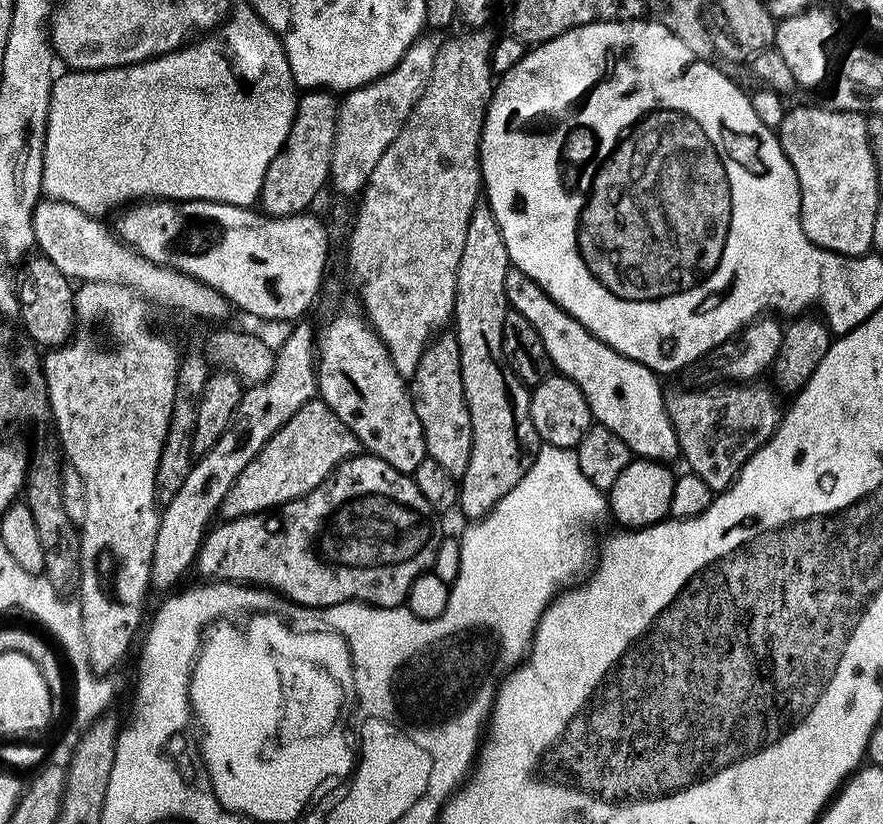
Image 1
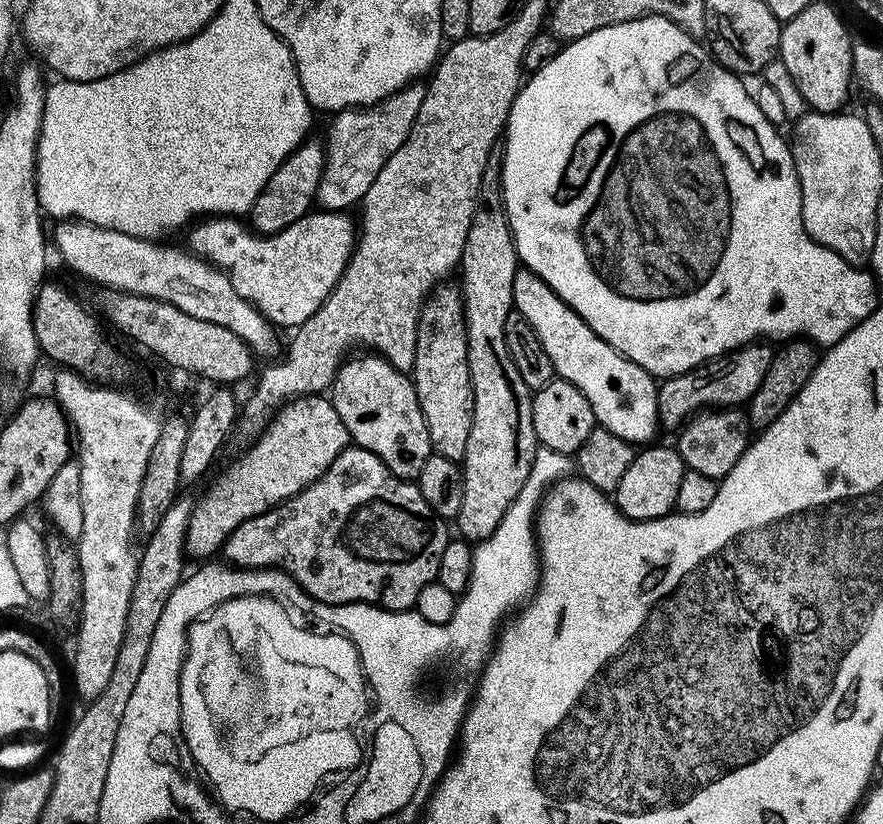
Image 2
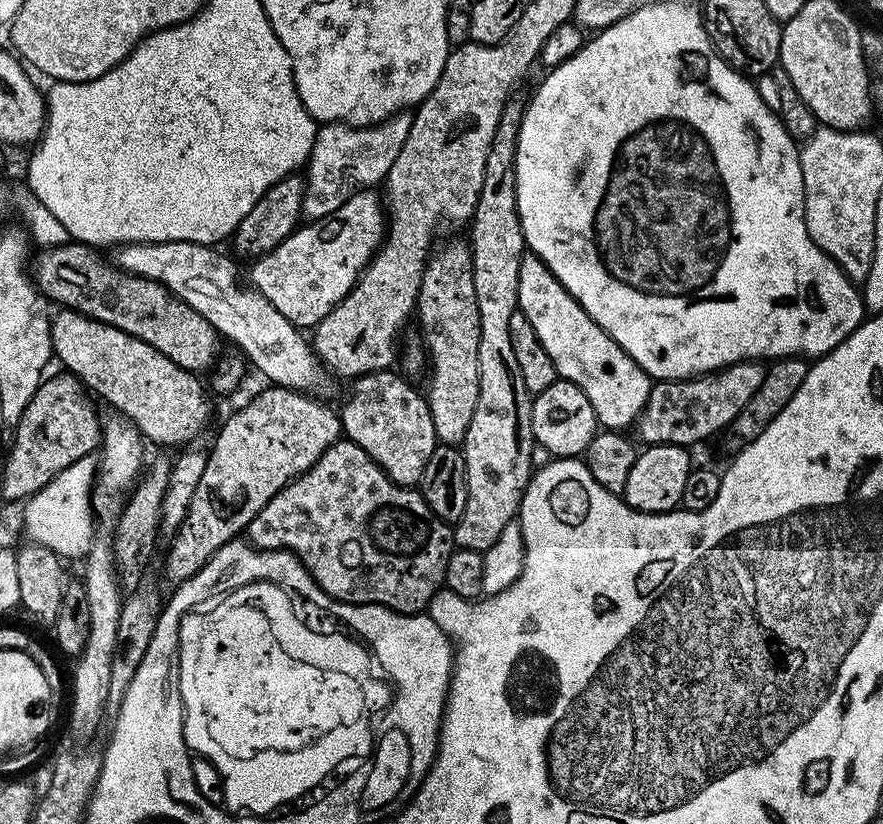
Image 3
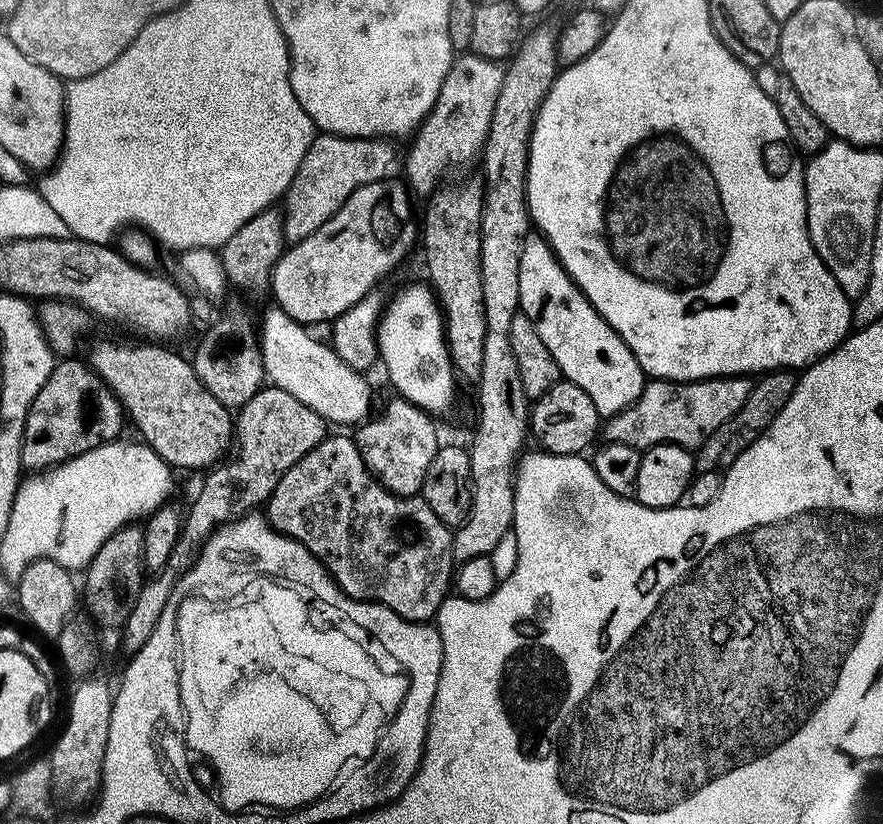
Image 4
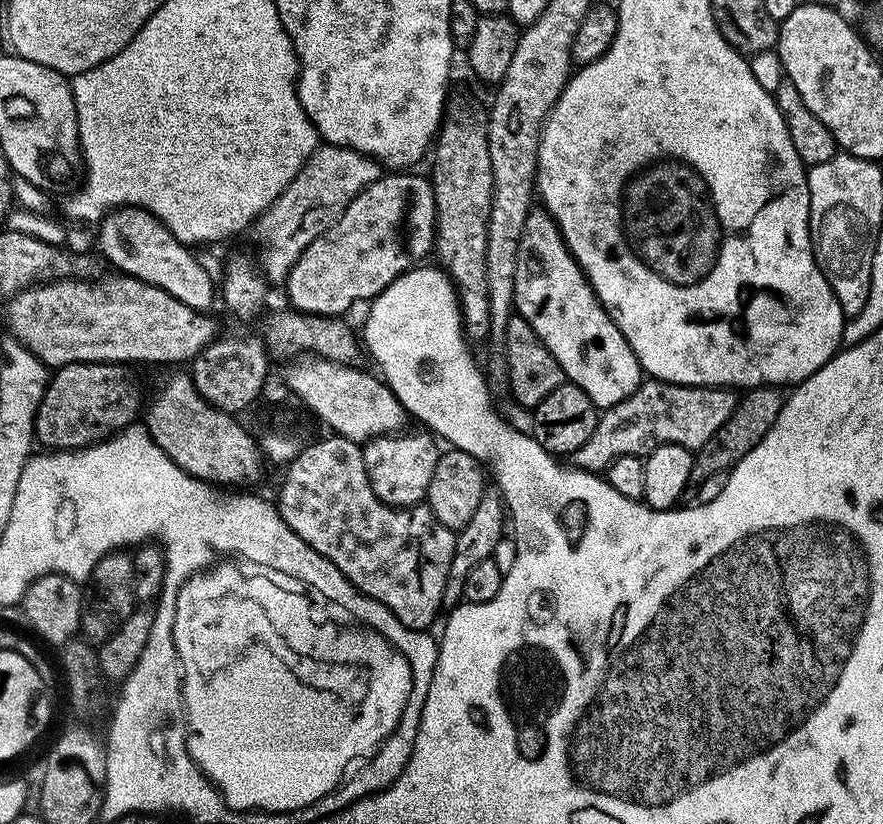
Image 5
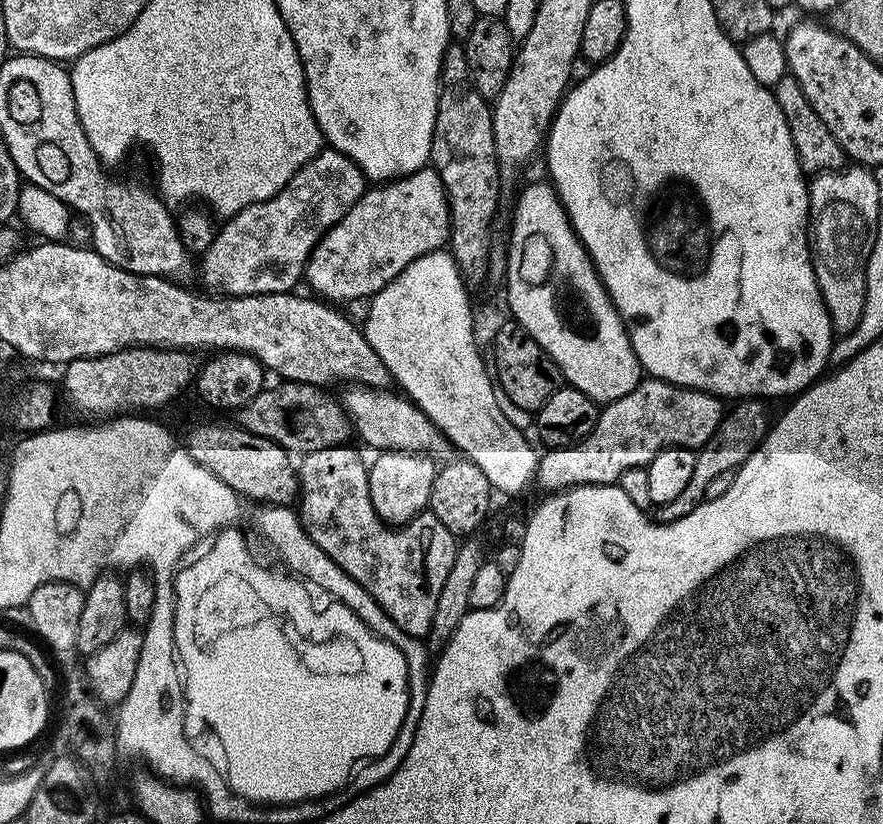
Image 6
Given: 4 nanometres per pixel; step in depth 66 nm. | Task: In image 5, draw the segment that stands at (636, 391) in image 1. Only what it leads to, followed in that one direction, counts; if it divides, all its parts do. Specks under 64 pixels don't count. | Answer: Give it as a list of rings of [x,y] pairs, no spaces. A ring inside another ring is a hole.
[[[533,207],[526,218],[526,224],[522,226],[522,238],[518,242],[518,270],[516,271],[516,281],[514,282],[514,308],[522,318],[526,318],[526,322],[530,322],[530,326],[534,326],[534,334],[538,334],[538,338],[542,338],[542,342],[546,346],[546,350],[550,350],[550,354],[554,354],[554,358],[558,358],[558,366],[562,366],[565,377],[571,383],[577,384],[582,390],[586,390],[586,394],[596,403],[597,409],[603,410],[614,406],[618,402],[622,402],[630,394],[634,394],[634,390],[642,382],[642,369],[638,358],[634,354],[634,350],[630,350],[628,340],[622,334],[622,330],[618,330],[618,326],[610,318],[610,314],[602,306],[602,302],[594,294],[592,284],[588,281],[584,271],[578,266],[576,259],[570,254],[570,250],[566,246],[566,242],[560,233],[560,227],[556,225],[556,219],[549,212],[544,211],[543,207]]]

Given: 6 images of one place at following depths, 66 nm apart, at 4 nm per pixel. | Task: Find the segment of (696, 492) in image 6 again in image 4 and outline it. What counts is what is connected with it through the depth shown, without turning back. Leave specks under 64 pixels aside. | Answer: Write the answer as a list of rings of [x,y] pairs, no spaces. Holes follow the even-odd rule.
[[[777,370],[765,372],[753,383],[750,390],[750,398],[746,398],[742,410],[730,418],[730,422],[722,422],[710,438],[701,444],[694,452],[694,468],[696,472],[719,472],[728,471],[734,462],[738,462],[740,455],[750,446],[754,446],[756,439],[764,435],[765,430],[782,414],[782,406],[790,402],[790,398],[796,389],[797,373],[792,370]]]

